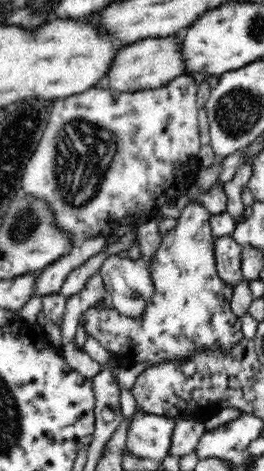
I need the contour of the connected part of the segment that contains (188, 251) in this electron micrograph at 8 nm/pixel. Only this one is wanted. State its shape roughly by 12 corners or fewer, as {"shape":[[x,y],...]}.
{"shape":[[222,163],[148,264],[137,318],[89,309],[111,359],[148,368],[227,357],[244,338],[202,204]]}

